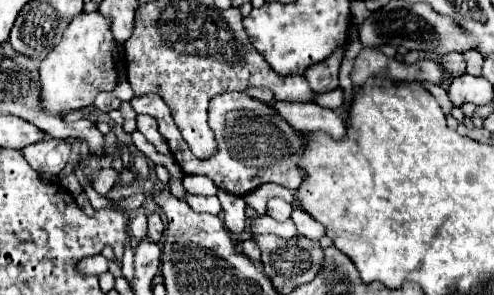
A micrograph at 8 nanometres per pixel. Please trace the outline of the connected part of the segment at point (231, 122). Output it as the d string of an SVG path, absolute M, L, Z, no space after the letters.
M230 91L216 95L210 99L208 107L208 123L218 139L218 153L210 159L196 159L186 141L182 139L178 127L174 125L172 113L160 95L148 93L140 97L132 97L130 105L136 113L148 113L158 121L162 137L168 141L170 151L186 175L206 175L214 181L216 187L244 197L258 189L264 183L276 183L290 191L296 191L306 179L306 171L298 167L298 161L304 155L308 135L304 131L296 131L286 119L278 115L274 105L262 103L248 95L246 91Z

